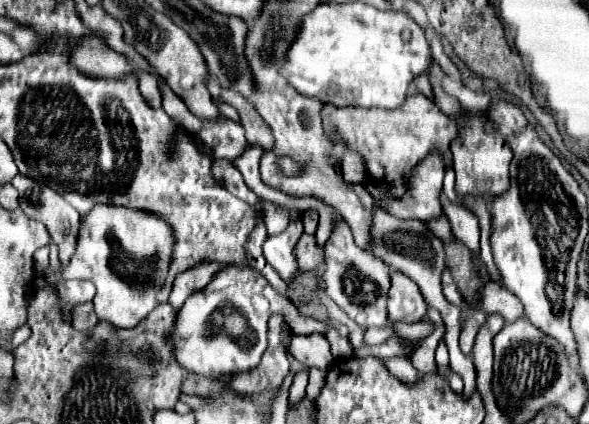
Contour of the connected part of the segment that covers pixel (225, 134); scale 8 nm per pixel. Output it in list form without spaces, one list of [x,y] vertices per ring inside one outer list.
[[[225,119],[221,125],[217,125],[217,145],[203,147],[203,151],[211,153],[213,159],[235,159],[243,155],[245,149],[247,139],[243,135],[243,127],[231,119]]]

